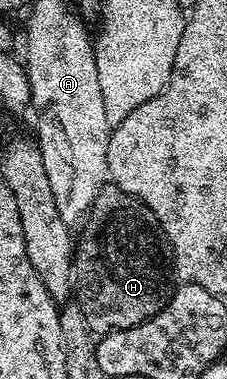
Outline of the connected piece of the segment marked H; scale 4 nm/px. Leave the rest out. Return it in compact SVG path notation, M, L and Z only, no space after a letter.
M114 184L104 185L99 194L93 200L91 210L87 214L87 220L81 227L81 233L78 235L77 245L75 247L75 276L74 276L74 297L77 299L77 305L81 308L81 312L85 316L85 324L89 324L89 328L95 335L102 336L109 332L117 332L125 328L133 328L137 324L141 324L145 320L149 320L153 316L157 316L157 312L161 312L165 308L165 304L171 299L173 293L173 270L169 265L169 247L167 239L163 237L163 229L159 227L157 216L153 216L153 212L139 198L135 198L131 194L125 193Z

